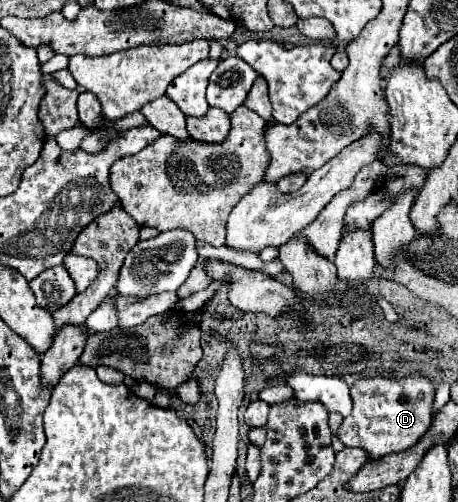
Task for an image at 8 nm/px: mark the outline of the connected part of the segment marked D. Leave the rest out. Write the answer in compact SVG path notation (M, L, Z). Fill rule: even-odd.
M422 374L408 378L362 378L350 388L354 410L344 418L336 436L350 448L362 448L370 460L412 448L432 424L434 382Z

